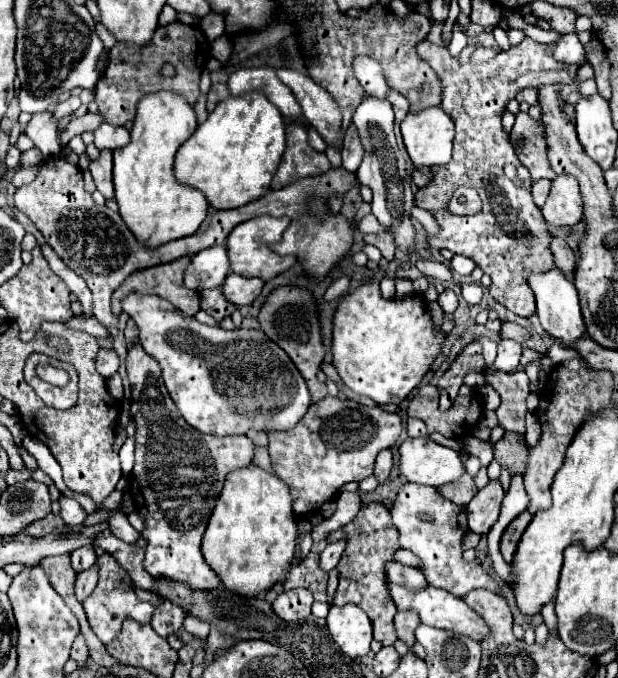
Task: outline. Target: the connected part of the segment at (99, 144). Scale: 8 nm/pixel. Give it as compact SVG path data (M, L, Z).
M108 122L100 124L100 128L94 130L94 146L98 150L116 150L120 146L126 146L130 140L130 132L124 126L112 126Z

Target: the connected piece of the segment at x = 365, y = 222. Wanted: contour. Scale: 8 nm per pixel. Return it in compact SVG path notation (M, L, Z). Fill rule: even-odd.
M366 214L362 220L358 220L358 230L362 232L362 234L380 234L380 232L384 232L384 228L378 224L378 220L372 216L372 214Z

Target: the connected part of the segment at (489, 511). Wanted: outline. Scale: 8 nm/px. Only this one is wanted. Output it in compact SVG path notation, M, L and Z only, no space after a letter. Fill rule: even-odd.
M490 480L466 506L468 514L468 528L472 532L484 534L490 526L498 520L500 514L500 500L504 496L504 488L500 480Z

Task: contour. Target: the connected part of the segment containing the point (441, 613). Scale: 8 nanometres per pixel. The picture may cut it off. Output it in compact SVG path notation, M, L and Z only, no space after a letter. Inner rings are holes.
M386 580L386 586L388 586L388 592L392 594L392 600L394 600L394 604L400 612L402 610L416 610L420 620L428 626L452 630L452 632L458 632L458 634L466 634L466 636L470 636L478 642L488 632L484 620L480 620L480 616L462 598L452 596L446 590L440 590L440 588L434 588L434 586L426 586L426 588L420 588L420 590L410 590L404 584L396 584L396 582L390 582L390 580Z

